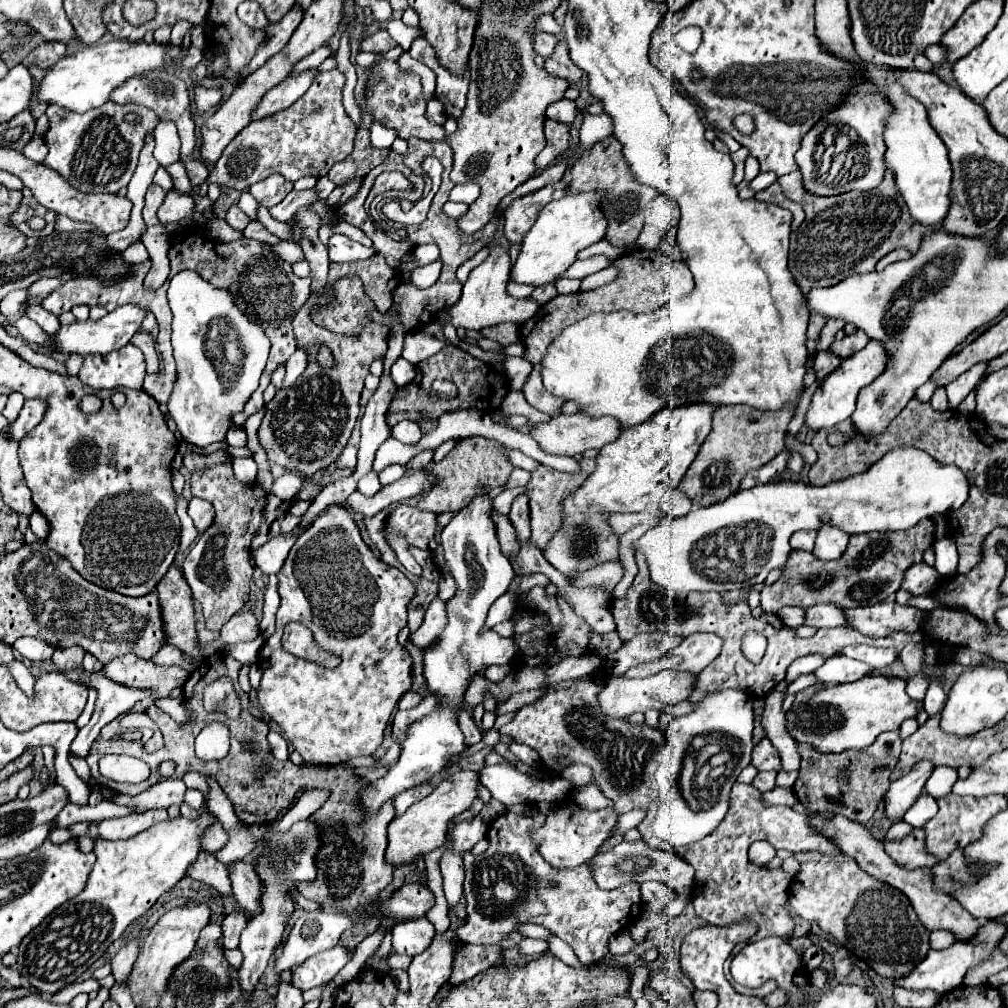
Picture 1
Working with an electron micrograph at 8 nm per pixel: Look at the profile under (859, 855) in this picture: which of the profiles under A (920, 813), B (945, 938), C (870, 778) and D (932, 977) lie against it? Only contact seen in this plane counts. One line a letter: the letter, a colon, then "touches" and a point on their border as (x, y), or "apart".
A: apart
B: touches (945, 930)
C: touches (849, 818)
D: touches (964, 941)

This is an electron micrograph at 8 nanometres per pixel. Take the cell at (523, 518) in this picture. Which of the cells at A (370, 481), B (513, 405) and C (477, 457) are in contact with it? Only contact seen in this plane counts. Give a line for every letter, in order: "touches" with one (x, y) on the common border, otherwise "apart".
A: apart
B: apart
C: apart

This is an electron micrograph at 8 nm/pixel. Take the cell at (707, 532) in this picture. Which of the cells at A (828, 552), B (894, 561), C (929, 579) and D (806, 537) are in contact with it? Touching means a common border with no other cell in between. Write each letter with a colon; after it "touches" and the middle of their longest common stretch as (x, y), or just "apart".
A: touches (831, 523)
B: touches (891, 530)
C: apart
D: touches (796, 532)

